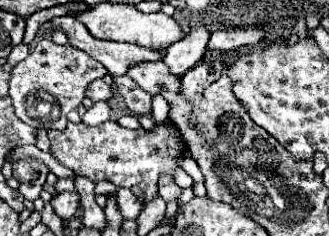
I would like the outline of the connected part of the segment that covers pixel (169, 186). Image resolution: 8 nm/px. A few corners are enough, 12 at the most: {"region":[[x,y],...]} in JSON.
{"region":[[171,175],[159,177],[159,195],[165,201],[179,201],[181,187]]}

